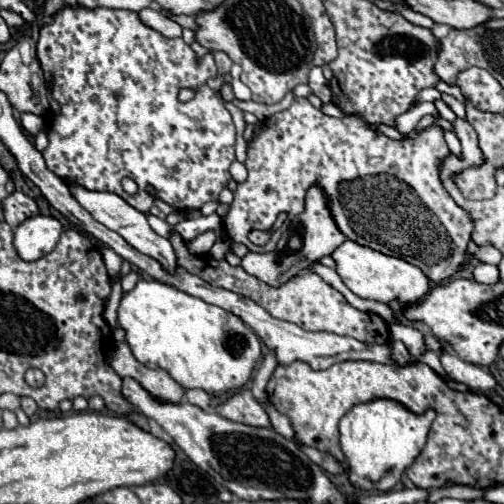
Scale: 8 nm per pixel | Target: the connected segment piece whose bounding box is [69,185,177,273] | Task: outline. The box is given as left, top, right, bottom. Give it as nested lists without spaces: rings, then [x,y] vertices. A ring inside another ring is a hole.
[[[69,185],[69,189],[71,189],[73,197],[75,197],[75,199],[77,199],[77,201],[79,201],[79,203],[81,203],[81,205],[99,221],[99,223],[103,223],[107,229],[119,233],[119,235],[121,235],[133,249],[137,249],[139,253],[149,255],[151,259],[159,261],[159,263],[163,265],[165,271],[175,273],[175,269],[177,269],[177,255],[175,255],[175,251],[173,251],[169,239],[157,235],[157,233],[149,227],[147,217],[145,217],[141,211],[137,211],[137,209],[131,207],[129,203],[125,203],[125,201],[123,201],[119,195],[115,195],[115,193],[87,191],[87,189],[79,187],[79,185]]]

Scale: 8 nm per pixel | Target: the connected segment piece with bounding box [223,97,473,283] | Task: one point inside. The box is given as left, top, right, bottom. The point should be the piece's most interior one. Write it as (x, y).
(377, 188)

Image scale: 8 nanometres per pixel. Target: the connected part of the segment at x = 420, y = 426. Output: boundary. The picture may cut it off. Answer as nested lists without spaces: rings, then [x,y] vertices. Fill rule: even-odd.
[[[377,399],[371,403],[355,405],[339,423],[341,451],[349,465],[347,475],[351,485],[367,491],[393,489],[399,483],[401,475],[407,471],[407,467],[421,453],[433,419],[433,411],[415,415],[391,399]]]

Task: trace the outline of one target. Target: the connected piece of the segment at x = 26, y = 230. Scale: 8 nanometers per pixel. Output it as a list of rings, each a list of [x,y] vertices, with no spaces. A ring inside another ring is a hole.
[[[35,215],[23,221],[13,235],[13,245],[17,255],[31,263],[51,253],[61,237],[61,223],[53,217]]]

